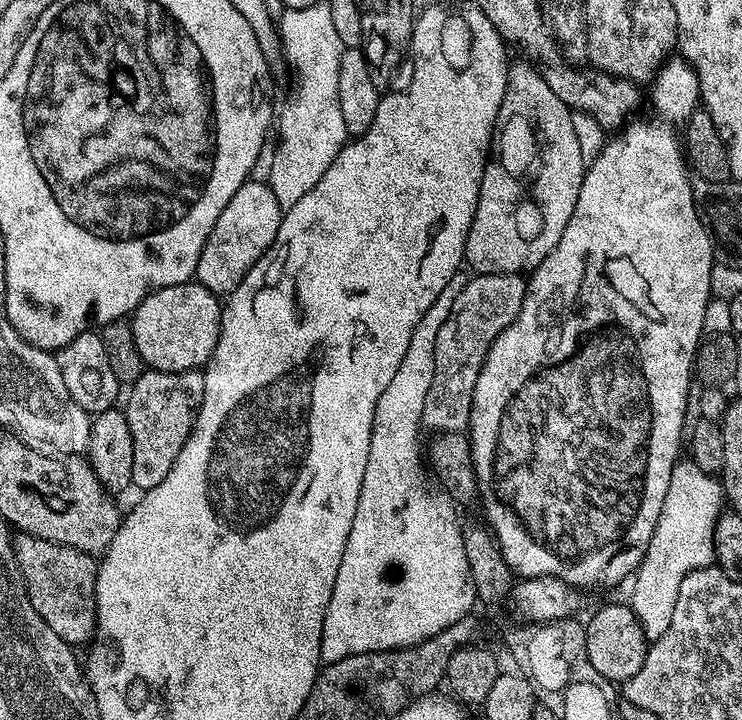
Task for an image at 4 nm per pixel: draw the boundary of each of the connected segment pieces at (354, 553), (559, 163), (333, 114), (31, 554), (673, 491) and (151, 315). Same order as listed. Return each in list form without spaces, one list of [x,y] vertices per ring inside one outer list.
[[[463,271],[456,272],[454,278],[450,278],[450,282],[446,282],[446,290],[442,290],[442,294],[438,294],[438,298],[434,298],[434,306],[430,306],[430,310],[426,310],[426,314],[422,314],[418,326],[414,326],[414,334],[410,334],[410,346],[406,346],[406,354],[402,357],[398,371],[394,373],[394,378],[390,378],[386,390],[382,390],[382,394],[378,398],[378,406],[374,406],[374,422],[370,434],[370,458],[366,462],[366,474],[362,474],[362,490],[358,494],[358,510],[354,510],[354,526],[350,526],[350,538],[346,538],[346,550],[342,554],[342,562],[338,566],[338,578],[334,582],[334,590],[330,594],[330,602],[322,626],[320,659],[324,664],[333,664],[342,658],[350,658],[354,654],[363,652],[389,652],[395,648],[415,648],[423,640],[434,638],[454,622],[469,615],[473,611],[472,603],[477,603],[476,587],[472,581],[470,566],[466,562],[464,534],[461,525],[459,523],[456,525],[456,520],[452,517],[453,505],[443,495],[440,497],[428,492],[427,486],[424,485],[424,472],[420,469],[422,456],[421,453],[419,456],[416,446],[416,431],[421,431],[422,428],[420,419],[422,410],[426,406],[426,394],[430,394],[430,382],[434,382],[434,338],[438,338],[438,330],[442,330],[442,322],[446,322],[446,318],[450,318],[450,310],[458,298],[458,294],[462,294],[462,290],[468,285],[469,277],[464,275]]]
[[[528,62],[523,63],[513,63],[508,69],[506,94],[502,98],[502,106],[498,110],[496,128],[492,131],[492,147],[488,153],[488,165],[484,167],[482,186],[478,194],[478,206],[474,210],[474,222],[470,226],[468,241],[464,247],[467,267],[472,267],[471,271],[476,274],[485,272],[524,274],[537,268],[542,262],[542,258],[546,258],[546,254],[550,254],[550,250],[554,250],[554,246],[562,238],[562,230],[566,230],[566,222],[570,222],[570,218],[574,214],[574,206],[578,202],[578,190],[584,181],[586,162],[582,158],[582,153],[578,150],[578,141],[574,135],[573,109],[564,104],[562,98],[558,98],[558,94],[554,94],[554,90],[550,90],[550,86],[546,86],[539,68]]]
[[[318,2],[314,6],[306,6],[306,10],[285,8],[278,17],[278,35],[283,55],[296,71],[296,93],[293,94],[292,101],[278,112],[277,148],[267,185],[278,198],[281,209],[287,210],[294,206],[294,202],[299,202],[309,190],[314,190],[314,186],[318,186],[318,178],[322,178],[322,174],[330,170],[330,162],[334,162],[337,154],[344,149],[350,139],[350,133],[338,106],[338,66],[344,48],[338,33],[334,31],[330,6],[326,2]]]
[[[23,534],[13,539],[12,549],[24,576],[30,602],[34,610],[38,610],[42,622],[46,622],[46,626],[50,626],[50,630],[67,644],[87,645],[96,631],[97,561],[77,548]]]
[[[690,458],[677,459],[672,467],[666,502],[662,502],[650,546],[631,581],[630,607],[649,642],[666,634],[666,626],[670,626],[670,618],[674,614],[674,602],[678,602],[682,578],[698,568],[709,567],[717,559],[716,521],[725,504],[721,481],[713,473],[703,472]]]
[[[189,282],[166,286],[148,293],[131,313],[134,342],[149,369],[158,372],[187,372],[207,365],[220,340],[221,301],[201,284]]]

